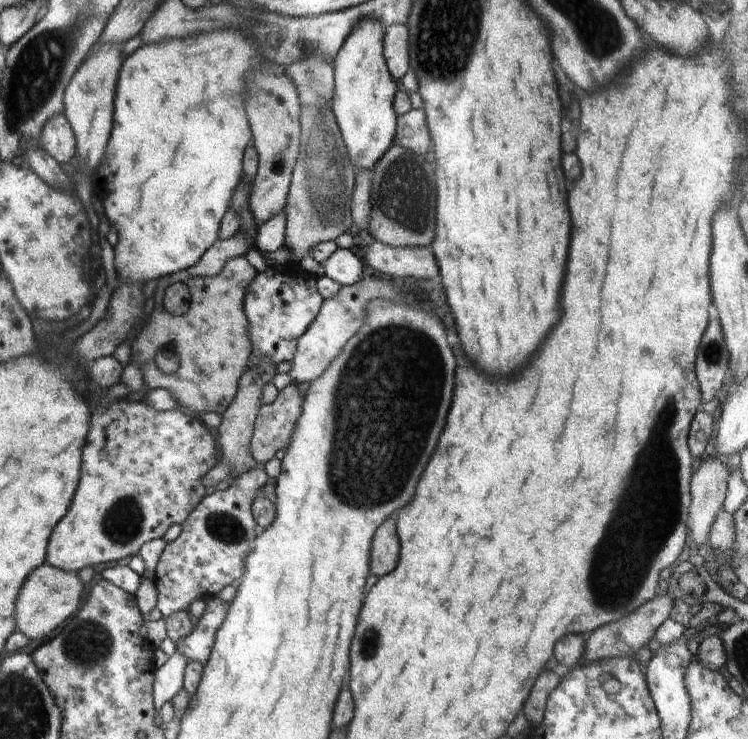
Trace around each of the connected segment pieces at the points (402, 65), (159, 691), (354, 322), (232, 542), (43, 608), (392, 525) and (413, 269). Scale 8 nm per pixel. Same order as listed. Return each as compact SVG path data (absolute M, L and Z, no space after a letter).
M393 24L383 38L383 55L394 80L402 78L409 65L409 30L405 24Z
M176 651L160 668L154 671L153 705L155 711L160 711L166 701L173 699L183 689L187 662L187 658Z
M365 276L357 283L343 286L336 296L329 299L323 299L322 306L308 327L308 330L298 339L297 349L292 359L292 371L288 374L296 383L315 381L329 366L330 363L341 354L344 345L357 334L360 326L364 324L367 317L367 304L376 299L386 299L391 303L404 303L415 297L412 291L404 292L404 288L399 289L392 285L390 281Z
M259 469L244 471L232 480L226 490L208 491L198 506L182 523L181 534L167 542L155 569L154 584L157 590L156 607L162 614L160 623L180 611L188 612L195 600L208 600L228 585L240 582L245 560L253 550L256 524L252 504L270 478Z
M46 562L41 564L26 578L26 582L22 584L22 590L16 598L18 630L31 641L46 638L68 616L74 616L78 612L82 590L84 590L84 583L80 581L78 572L59 569Z
M394 512L382 526L378 526L376 536L372 540L372 552L370 552L370 572L374 576L384 576L392 572L398 564L398 534L396 534L396 518L398 512Z
M377 241L364 252L364 263L395 280L398 276L426 280L440 274L432 252L426 247L391 247Z

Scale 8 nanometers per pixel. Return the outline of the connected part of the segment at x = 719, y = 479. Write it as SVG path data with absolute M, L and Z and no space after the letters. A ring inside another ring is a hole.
M719 456L706 459L692 474L687 527L694 542L701 546L707 546L711 524L722 509L729 473L725 460Z

